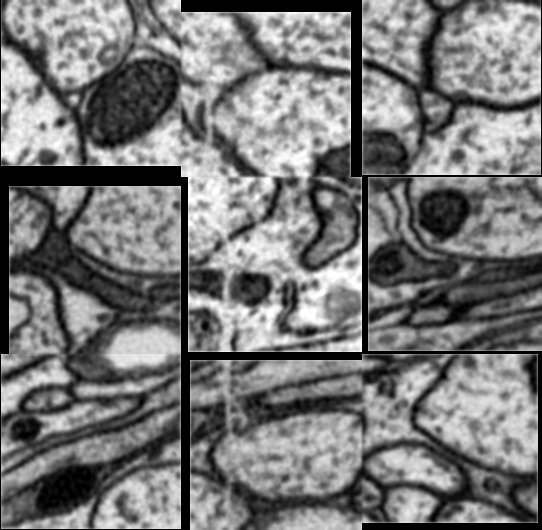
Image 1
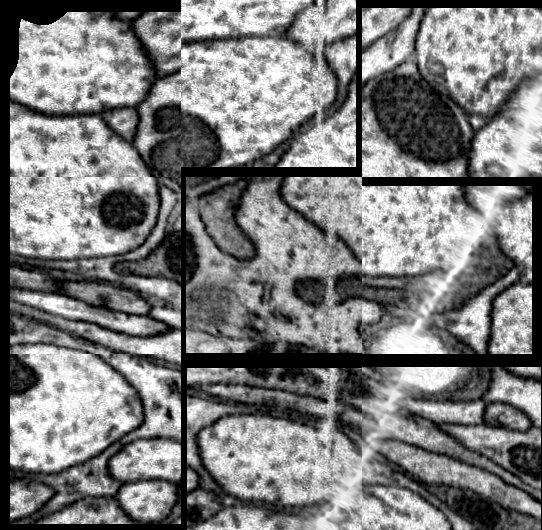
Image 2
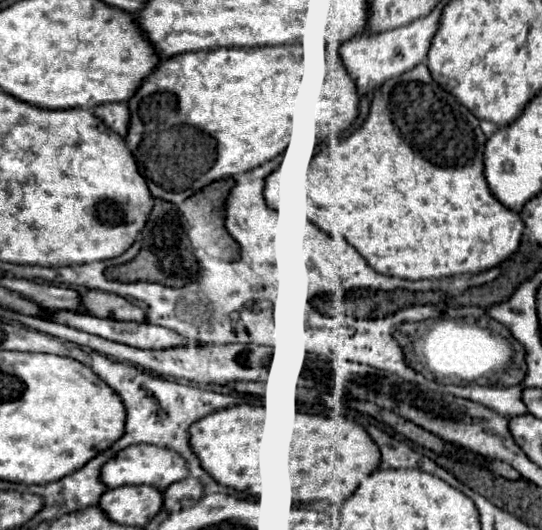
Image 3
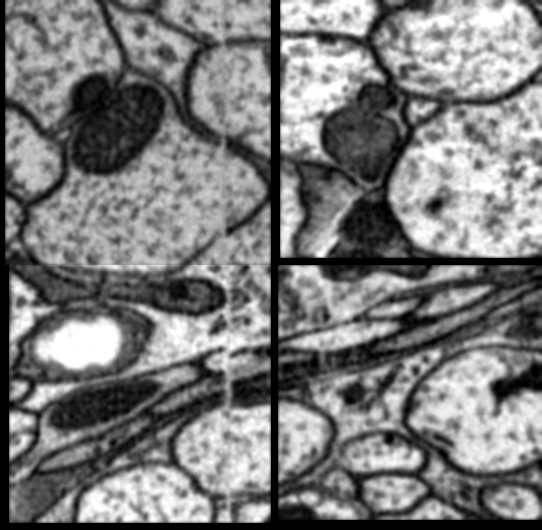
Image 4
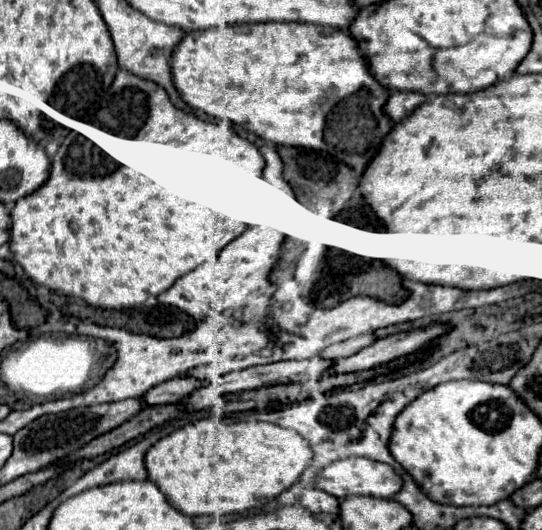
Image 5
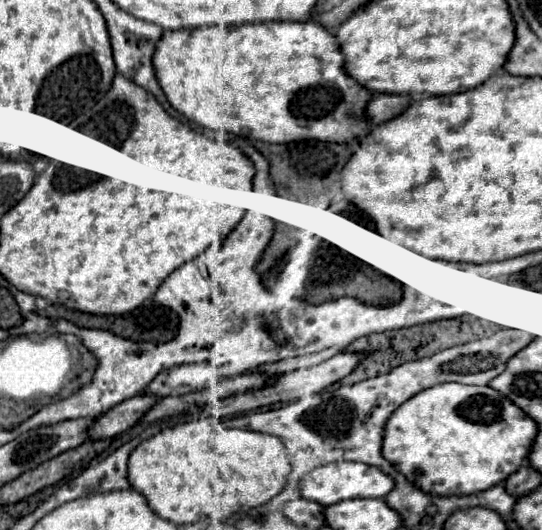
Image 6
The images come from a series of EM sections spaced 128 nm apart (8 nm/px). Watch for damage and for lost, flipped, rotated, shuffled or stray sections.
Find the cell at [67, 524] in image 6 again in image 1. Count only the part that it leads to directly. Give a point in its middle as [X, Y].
[153, 517]

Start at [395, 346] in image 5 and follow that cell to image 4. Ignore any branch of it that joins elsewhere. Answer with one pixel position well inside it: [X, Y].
[453, 298]

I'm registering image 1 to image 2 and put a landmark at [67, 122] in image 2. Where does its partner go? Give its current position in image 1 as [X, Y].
[485, 113]

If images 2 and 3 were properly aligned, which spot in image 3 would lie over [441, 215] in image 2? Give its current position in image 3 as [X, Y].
[458, 212]

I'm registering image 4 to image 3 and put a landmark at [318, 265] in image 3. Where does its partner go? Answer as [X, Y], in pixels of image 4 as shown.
[241, 263]

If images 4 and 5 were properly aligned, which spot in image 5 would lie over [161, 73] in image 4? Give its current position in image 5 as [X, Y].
[160, 62]

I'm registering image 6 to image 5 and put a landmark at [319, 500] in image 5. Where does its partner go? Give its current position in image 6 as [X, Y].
[315, 508]

